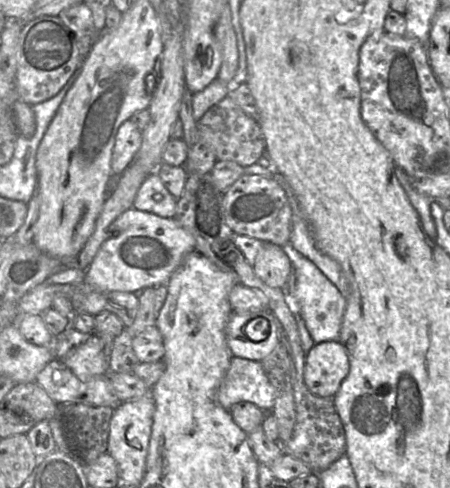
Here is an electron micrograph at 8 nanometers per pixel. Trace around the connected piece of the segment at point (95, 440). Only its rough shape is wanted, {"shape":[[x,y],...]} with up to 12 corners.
{"shape":[[61,406],[74,455],[88,465],[107,453],[115,410]]}

